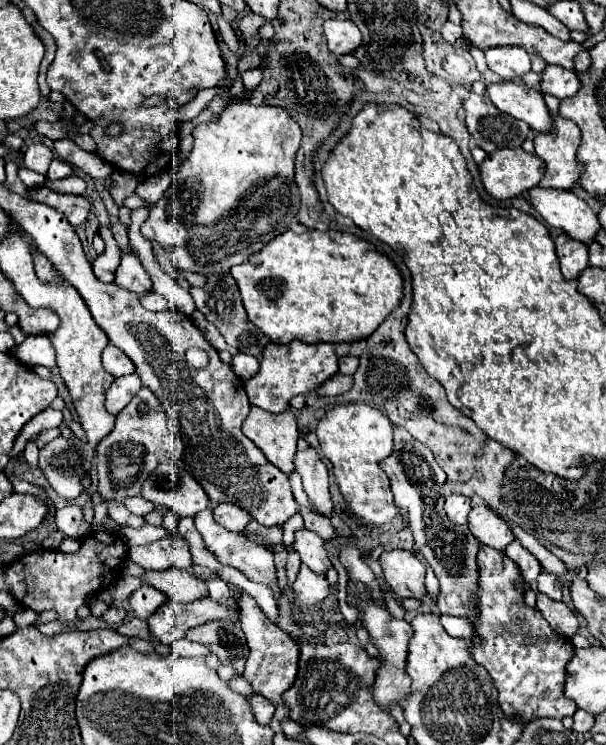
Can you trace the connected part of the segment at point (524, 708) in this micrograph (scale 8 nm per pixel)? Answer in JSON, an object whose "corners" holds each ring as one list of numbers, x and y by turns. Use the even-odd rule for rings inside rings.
{"corners":[[480,545,478,549,478,603,476,615,468,615,468,621,474,625,474,635,480,637,480,643,470,643,470,655,480,663,492,677,498,689,498,701,508,719,516,719,522,725,528,725,540,717,564,719,576,713,576,703,564,695,566,685,566,665,574,657,574,645,564,635,556,633,548,621,540,615,536,607,524,603,524,579,520,567,506,555,492,547]]}

